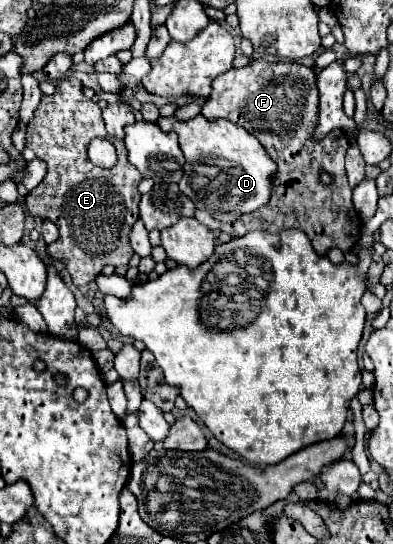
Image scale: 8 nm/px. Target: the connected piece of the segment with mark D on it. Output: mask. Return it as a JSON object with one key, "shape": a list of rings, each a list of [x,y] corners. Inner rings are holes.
{"shape":[[[196,115],[188,121],[180,121],[176,117],[166,117],[166,119],[160,117],[158,123],[160,125],[170,123],[170,129],[180,137],[180,149],[188,165],[184,165],[184,177],[178,185],[180,185],[180,191],[194,201],[196,209],[208,211],[218,221],[234,223],[240,215],[252,213],[264,203],[268,203],[270,175],[276,171],[276,163],[268,157],[268,153],[252,133],[244,131],[242,127],[234,125],[228,119],[208,121],[204,115]],[[212,155],[224,157],[230,161],[230,169],[224,169],[226,179],[218,187],[210,187],[212,179],[216,177],[208,177],[200,173],[202,165],[208,165],[206,159]]]}

